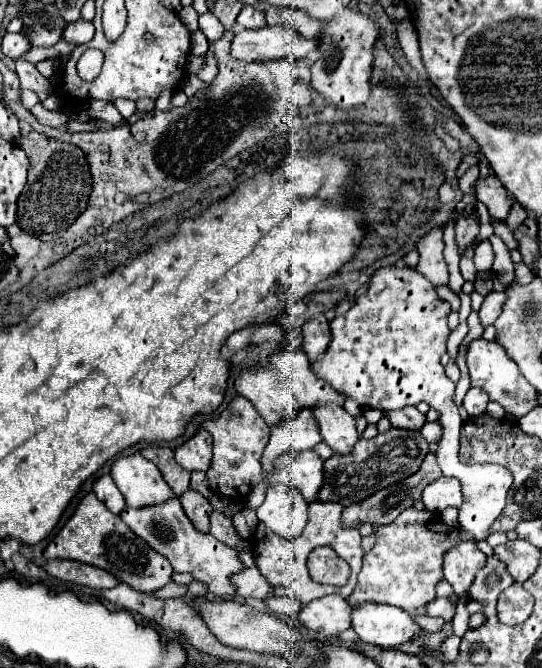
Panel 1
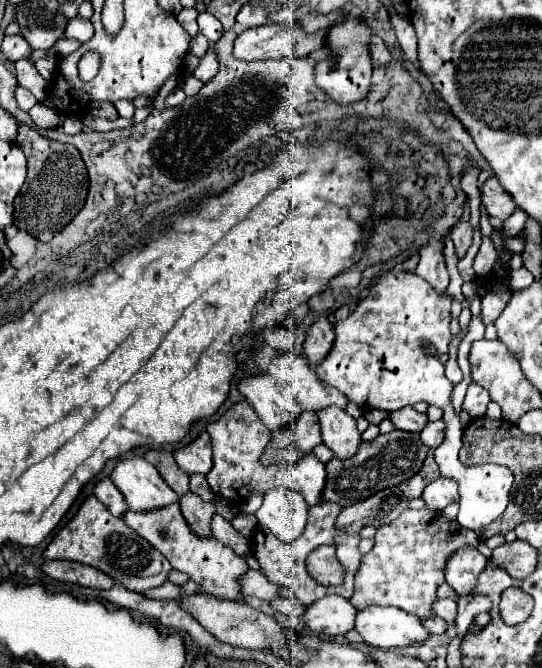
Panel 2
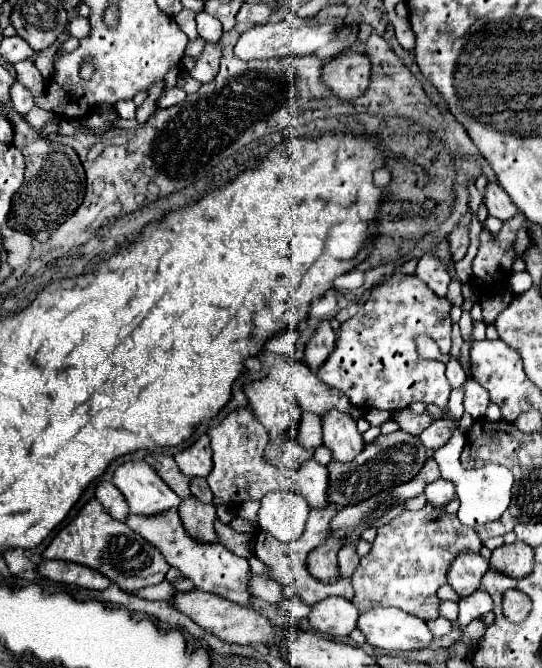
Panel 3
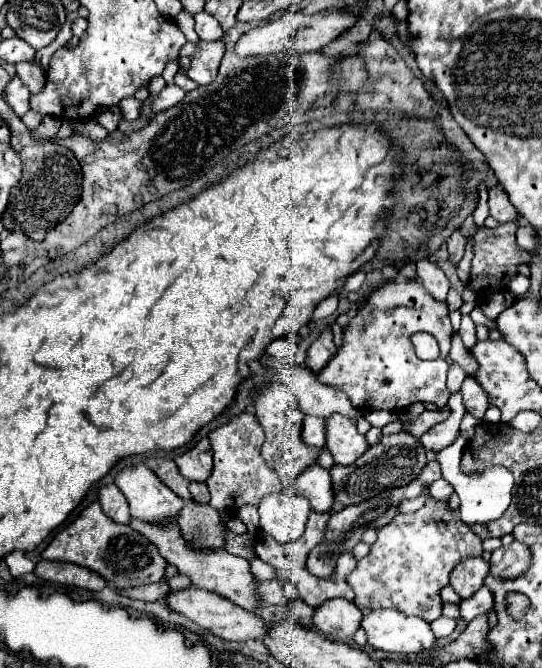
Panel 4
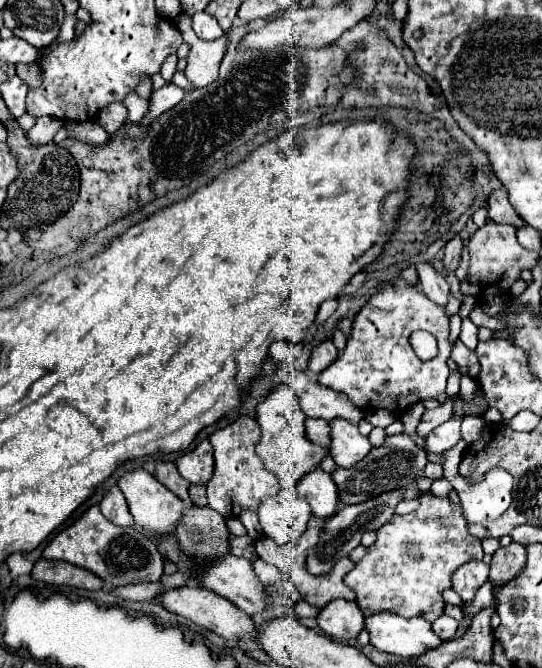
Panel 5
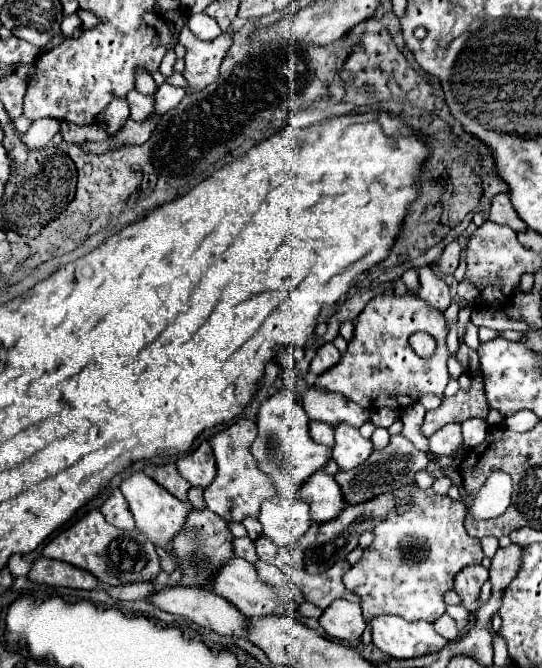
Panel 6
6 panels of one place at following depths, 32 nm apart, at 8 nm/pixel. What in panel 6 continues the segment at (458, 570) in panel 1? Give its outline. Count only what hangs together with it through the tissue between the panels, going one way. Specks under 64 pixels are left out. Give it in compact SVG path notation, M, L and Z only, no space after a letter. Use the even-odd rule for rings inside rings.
M482 564L464 566L456 574L454 590L462 598L462 604L466 610L470 610L470 612L476 610L476 598L478 598L478 592L486 580L488 580L488 568L484 568Z

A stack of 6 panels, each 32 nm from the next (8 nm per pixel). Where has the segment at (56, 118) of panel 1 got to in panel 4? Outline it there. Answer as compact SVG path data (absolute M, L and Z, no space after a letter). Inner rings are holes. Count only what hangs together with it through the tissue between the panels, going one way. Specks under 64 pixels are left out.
M30 110L24 118L22 118L22 122L30 128L30 130L34 130L34 128L38 128L40 124L42 124L42 120L46 118L46 114L42 114L42 112L36 112L36 110Z

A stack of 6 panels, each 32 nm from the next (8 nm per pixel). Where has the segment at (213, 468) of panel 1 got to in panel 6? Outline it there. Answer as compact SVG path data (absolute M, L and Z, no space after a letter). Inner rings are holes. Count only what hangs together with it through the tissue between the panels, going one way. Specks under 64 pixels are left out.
M240 418L232 426L228 426L226 430L210 438L210 444L216 456L216 478L204 490L204 498L206 498L206 506L226 522L230 520L242 522L244 516L258 516L262 500L272 498L276 494L276 486L272 484L272 478L258 468L258 462L252 456L250 448L256 436L258 436L256 422Z

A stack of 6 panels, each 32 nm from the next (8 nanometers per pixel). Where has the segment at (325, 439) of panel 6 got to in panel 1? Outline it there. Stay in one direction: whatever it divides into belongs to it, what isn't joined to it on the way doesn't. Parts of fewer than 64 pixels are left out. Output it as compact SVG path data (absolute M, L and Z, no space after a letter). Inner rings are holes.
M302 408L298 416L284 420L276 424L274 428L270 426L270 442L264 450L262 456L262 468L265 473L273 471L272 460L280 454L286 452L298 452L298 450L310 450L322 440L318 432L318 424L308 408Z

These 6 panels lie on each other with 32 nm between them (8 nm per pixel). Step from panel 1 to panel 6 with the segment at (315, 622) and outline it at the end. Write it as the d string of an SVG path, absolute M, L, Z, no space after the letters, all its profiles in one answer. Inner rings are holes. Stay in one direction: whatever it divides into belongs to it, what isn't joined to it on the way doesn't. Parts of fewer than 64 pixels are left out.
M334 600L334 604L322 612L320 626L330 638L338 638L342 642L358 642L366 628L366 620L358 604L348 600Z

